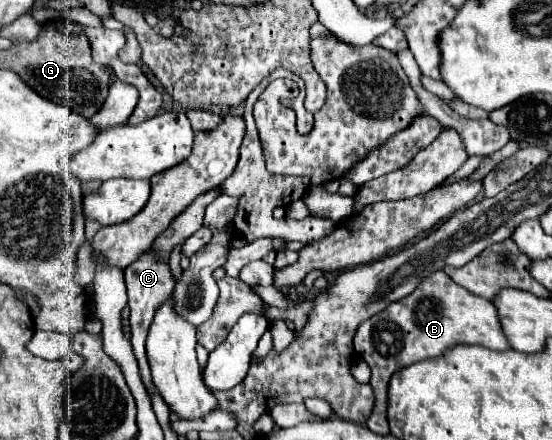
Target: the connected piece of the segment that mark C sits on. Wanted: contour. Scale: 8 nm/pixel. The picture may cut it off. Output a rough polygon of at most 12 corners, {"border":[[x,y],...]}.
{"border":[[144,251],[124,269],[132,347],[148,391],[154,389],[146,335],[172,295],[166,259]]}

